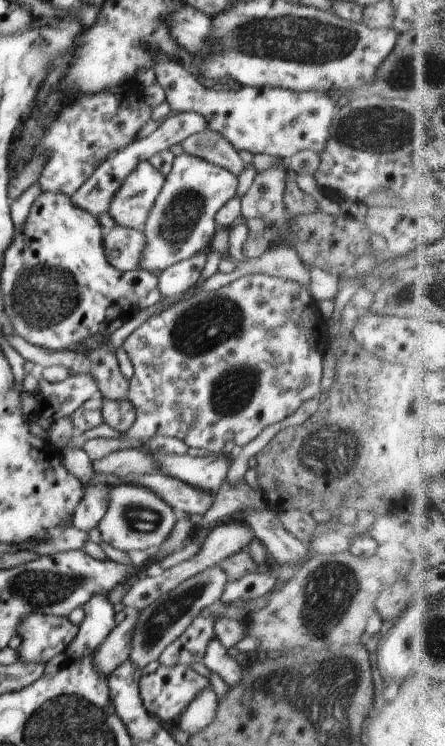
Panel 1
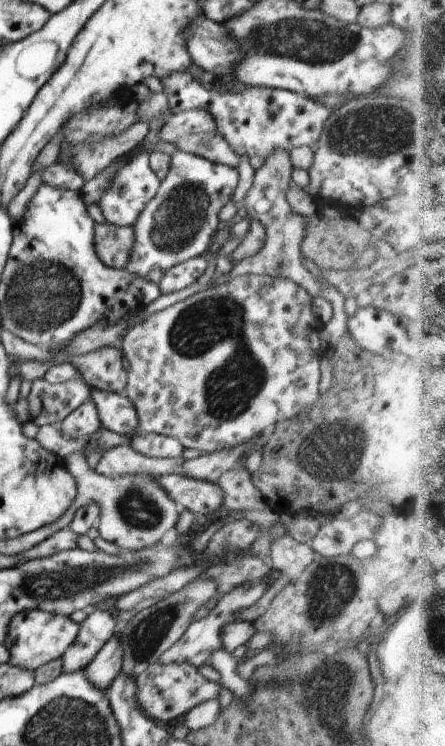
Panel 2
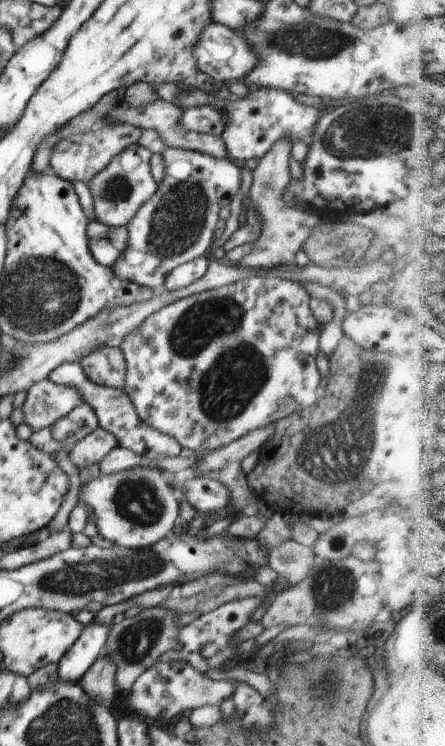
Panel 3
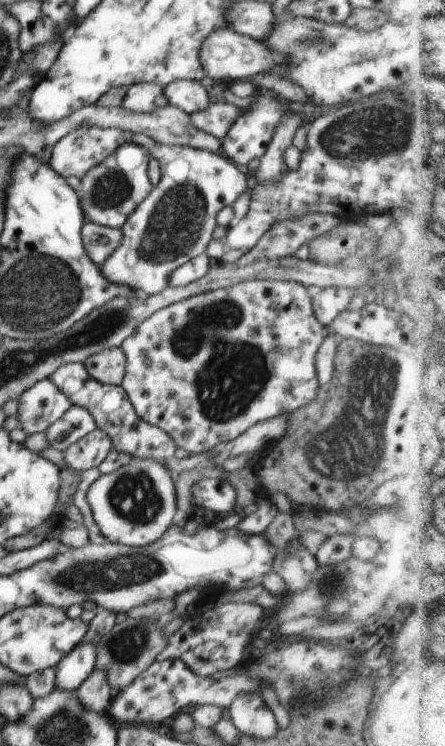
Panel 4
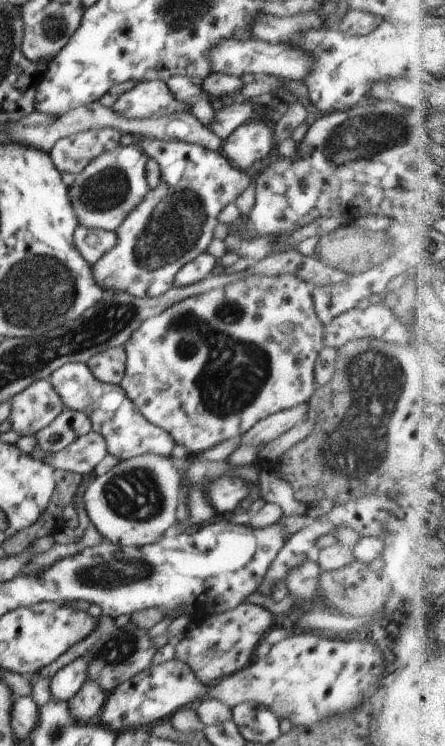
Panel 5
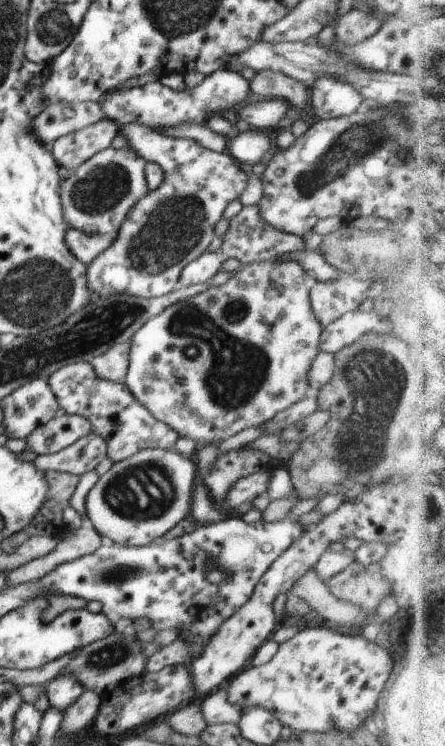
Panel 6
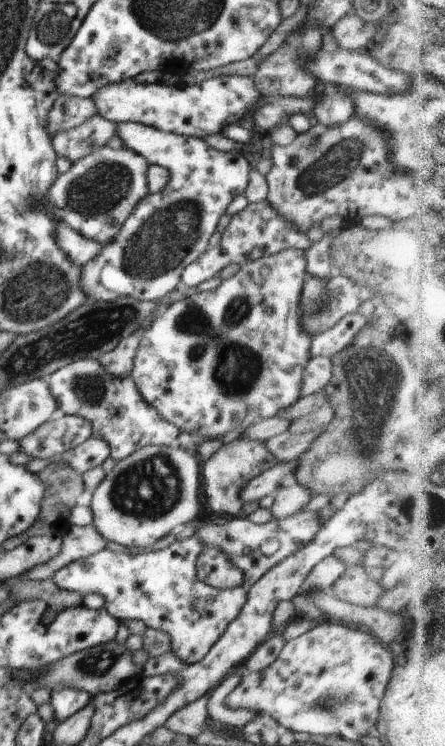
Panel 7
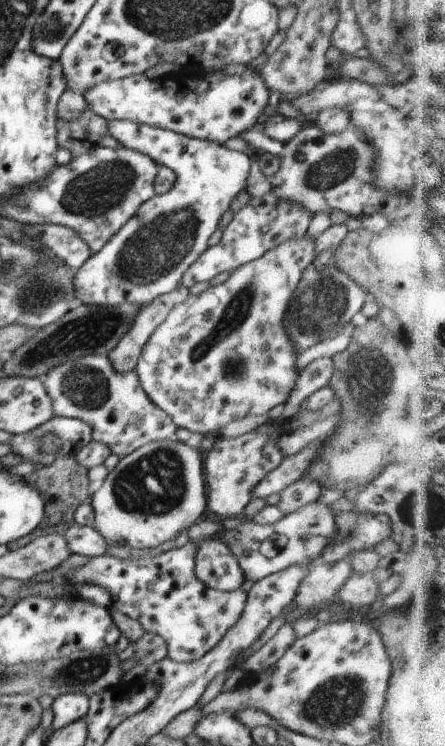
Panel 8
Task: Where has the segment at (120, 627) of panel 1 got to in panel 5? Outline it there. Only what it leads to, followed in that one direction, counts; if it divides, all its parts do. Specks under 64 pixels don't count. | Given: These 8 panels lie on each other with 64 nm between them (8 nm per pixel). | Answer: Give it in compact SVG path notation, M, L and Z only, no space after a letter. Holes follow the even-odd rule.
M86 681L82 688L70 699L70 714L74 720L81 725L100 713L101 708L106 704L108 694L106 694L97 683Z

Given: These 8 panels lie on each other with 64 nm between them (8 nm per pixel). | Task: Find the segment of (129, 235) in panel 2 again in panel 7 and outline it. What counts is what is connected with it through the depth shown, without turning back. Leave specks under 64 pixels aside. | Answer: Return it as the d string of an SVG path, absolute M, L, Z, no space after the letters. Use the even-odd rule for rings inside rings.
M62 222L57 224L55 241L66 256L79 267L83 267L90 259L93 259L104 246L94 242L92 238L82 236Z

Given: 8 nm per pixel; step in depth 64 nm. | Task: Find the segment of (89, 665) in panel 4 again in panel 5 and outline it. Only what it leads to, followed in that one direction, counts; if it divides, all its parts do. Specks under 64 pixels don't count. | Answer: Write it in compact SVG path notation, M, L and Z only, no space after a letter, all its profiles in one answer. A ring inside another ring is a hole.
M78 657L73 663L61 668L49 682L52 699L69 701L82 688L87 680L87 662Z

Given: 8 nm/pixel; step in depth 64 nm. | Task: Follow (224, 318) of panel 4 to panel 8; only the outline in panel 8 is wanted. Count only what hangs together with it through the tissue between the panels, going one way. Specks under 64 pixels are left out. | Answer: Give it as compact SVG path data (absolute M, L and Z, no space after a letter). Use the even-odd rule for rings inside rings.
M306 234L303 237L278 244L277 247L271 248L260 258L234 269L225 282L209 287L200 295L190 295L185 301L182 301L182 304L176 305L162 321L162 324L155 328L152 336L143 346L134 369L148 398L158 408L166 412L178 428L187 428L192 433L196 432L196 434L203 434L204 436L218 435L218 432L232 420L241 419L244 416L248 416L248 414L254 414L254 416L270 414L270 410L276 408L276 406L284 406L285 402L289 400L291 392L296 388L300 372L300 369L297 368L297 356L311 346L318 344L322 338L321 336L312 336L312 334L300 334L300 330L292 328L292 318L290 318L290 313L288 313L289 302L293 297L294 291L296 291L297 284L300 282L304 270L314 260L315 240Z

